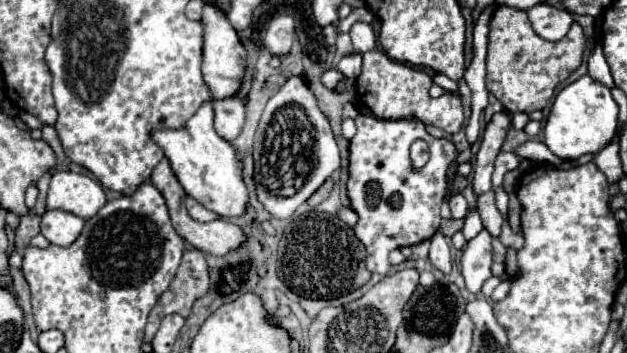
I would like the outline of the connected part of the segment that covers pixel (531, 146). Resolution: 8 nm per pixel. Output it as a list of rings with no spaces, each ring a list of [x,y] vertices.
[[[525,141],[525,143],[521,143],[515,151],[517,151],[517,155],[521,155],[521,157],[525,157],[525,159],[531,159],[531,161],[537,161],[537,163],[543,163],[543,165],[549,165],[549,167],[569,169],[569,167],[575,165],[575,161],[557,159],[557,157],[545,147],[545,143],[539,143],[539,141]]]

